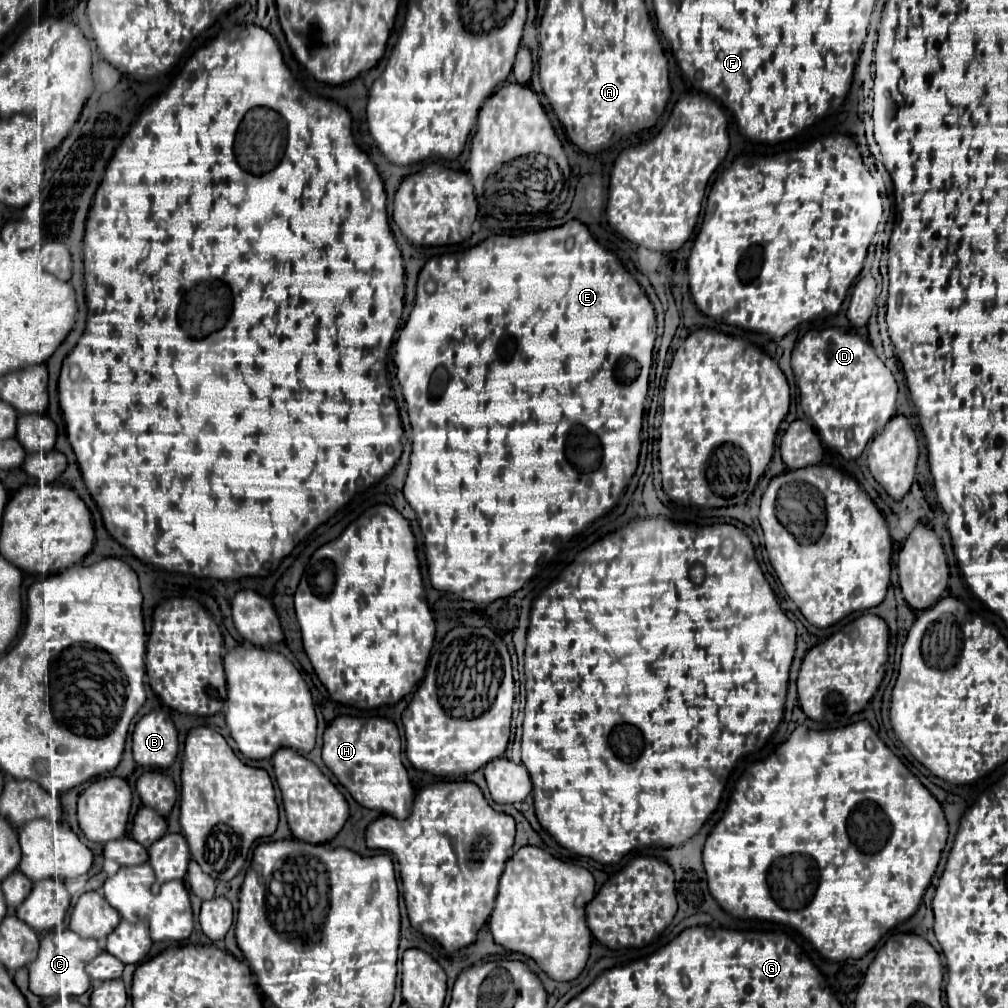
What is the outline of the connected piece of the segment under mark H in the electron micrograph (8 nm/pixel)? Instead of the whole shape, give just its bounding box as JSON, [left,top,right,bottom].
[322,716,414,820]

